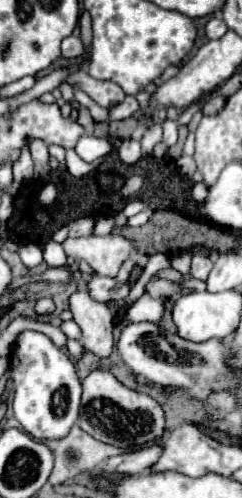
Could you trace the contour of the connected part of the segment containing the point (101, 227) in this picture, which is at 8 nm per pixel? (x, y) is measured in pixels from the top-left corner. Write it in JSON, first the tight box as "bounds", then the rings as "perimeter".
{"bounds":[93,217,113,235],"perimeter":[[[99,217],[99,219],[95,221],[93,233],[95,233],[95,235],[109,235],[111,229],[113,229],[113,219],[111,219],[111,217]]]}

